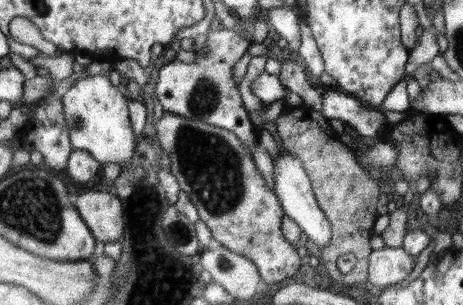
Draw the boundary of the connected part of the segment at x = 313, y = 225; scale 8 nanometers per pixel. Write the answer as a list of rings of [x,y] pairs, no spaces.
[[[279,144],[278,157],[273,161],[274,170],[273,177],[275,181],[274,192],[281,203],[281,208],[285,215],[292,218],[303,231],[308,240],[312,240],[315,246],[320,249],[329,246],[331,240],[331,223],[325,216],[311,188],[310,178],[301,164],[301,160],[297,156],[293,156],[291,152],[287,152],[285,148]]]

